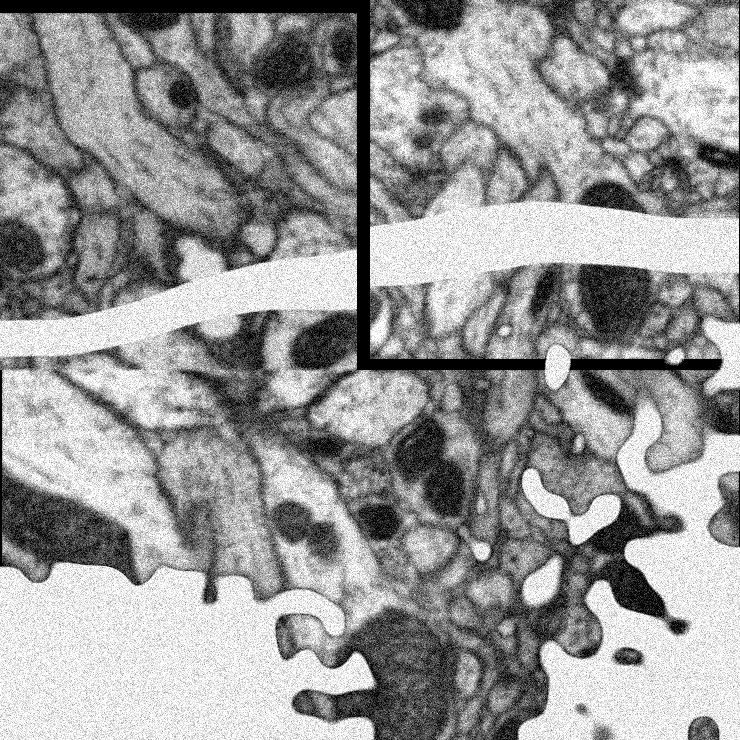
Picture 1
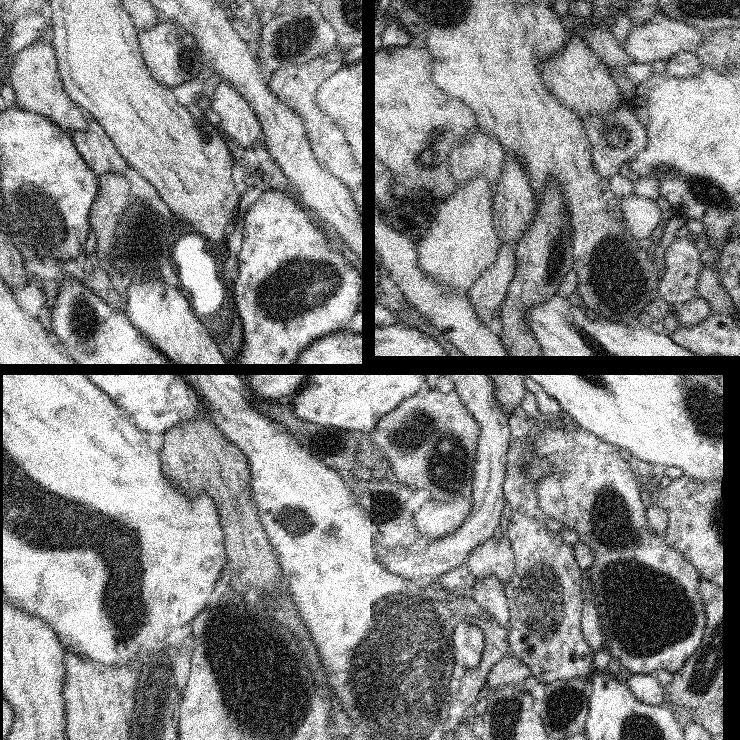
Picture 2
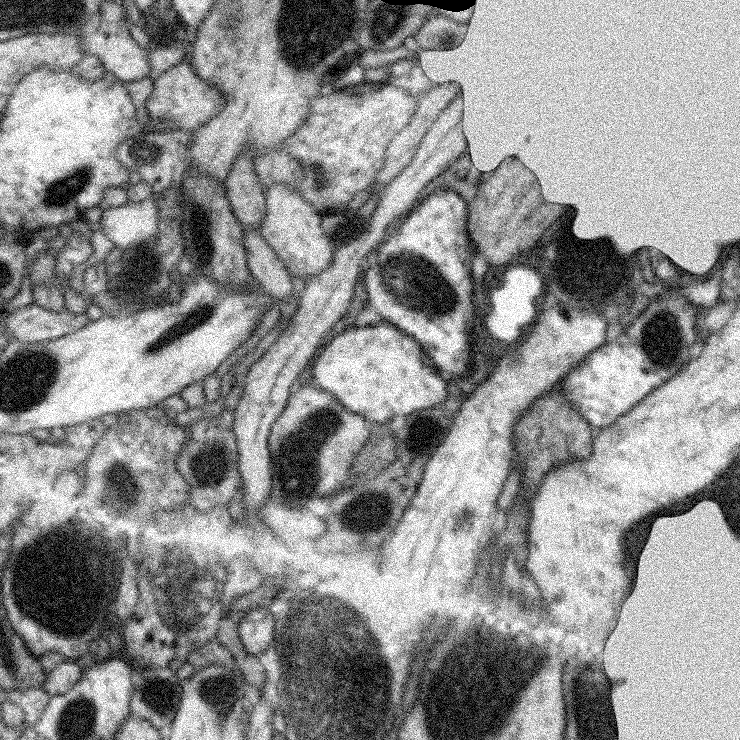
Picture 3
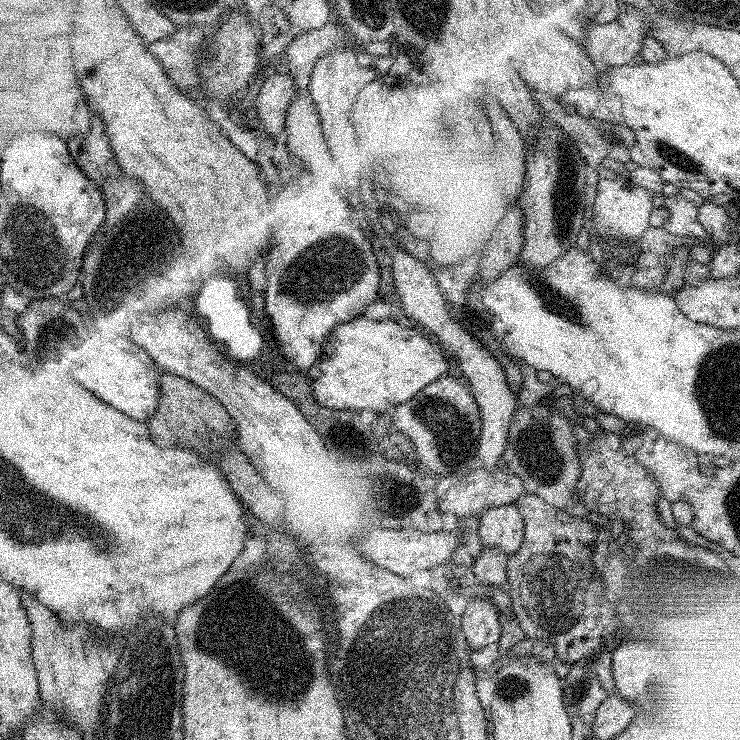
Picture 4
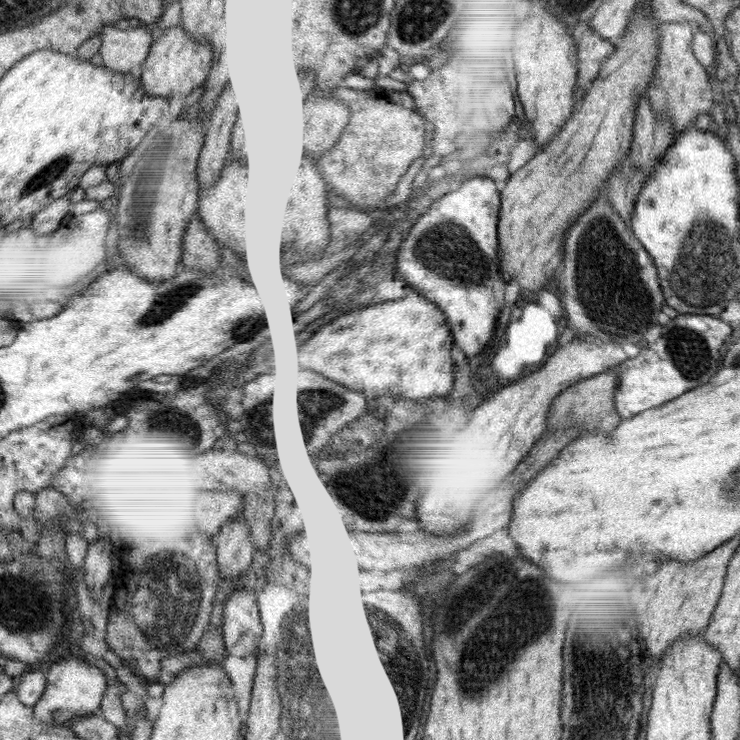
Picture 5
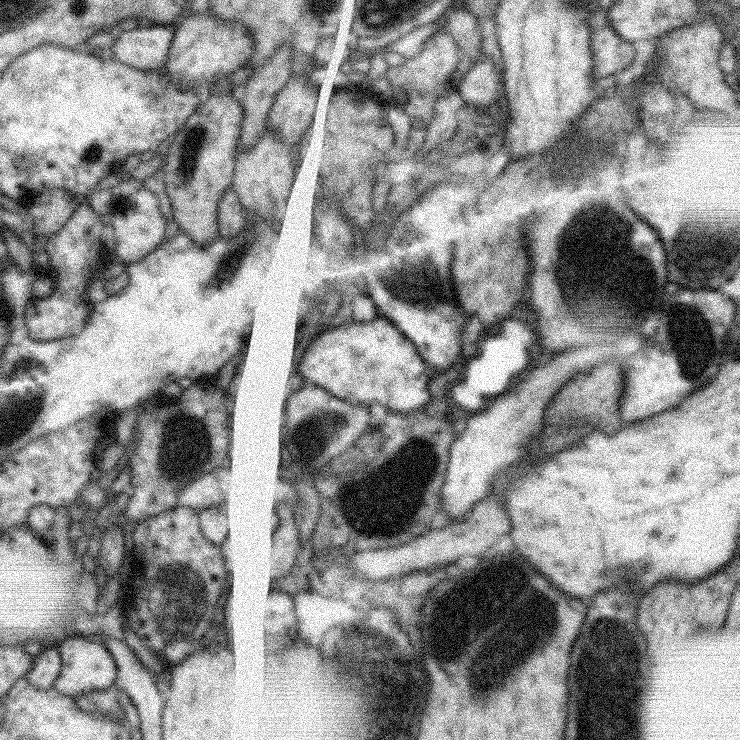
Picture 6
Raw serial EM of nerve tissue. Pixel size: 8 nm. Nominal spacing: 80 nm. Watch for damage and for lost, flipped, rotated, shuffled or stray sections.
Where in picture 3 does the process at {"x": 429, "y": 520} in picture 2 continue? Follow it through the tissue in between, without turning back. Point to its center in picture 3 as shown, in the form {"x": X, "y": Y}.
{"x": 291, "y": 525}

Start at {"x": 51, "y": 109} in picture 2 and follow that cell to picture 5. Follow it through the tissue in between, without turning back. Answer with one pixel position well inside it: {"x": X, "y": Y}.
{"x": 676, "y": 85}

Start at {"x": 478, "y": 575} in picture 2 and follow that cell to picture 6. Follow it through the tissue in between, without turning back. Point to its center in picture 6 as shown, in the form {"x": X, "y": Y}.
{"x": 215, "y": 525}

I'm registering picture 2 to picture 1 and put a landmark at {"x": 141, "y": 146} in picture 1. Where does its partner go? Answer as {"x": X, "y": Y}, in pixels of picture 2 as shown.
{"x": 145, "y": 117}

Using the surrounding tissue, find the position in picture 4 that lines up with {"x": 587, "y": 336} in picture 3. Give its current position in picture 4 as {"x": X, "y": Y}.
{"x": 148, "y": 332}

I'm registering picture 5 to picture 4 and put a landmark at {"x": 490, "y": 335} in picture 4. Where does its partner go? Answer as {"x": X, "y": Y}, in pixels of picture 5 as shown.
{"x": 225, "y": 342}

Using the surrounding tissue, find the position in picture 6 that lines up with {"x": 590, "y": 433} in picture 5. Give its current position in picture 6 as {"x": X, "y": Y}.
{"x": 588, "y": 443}

